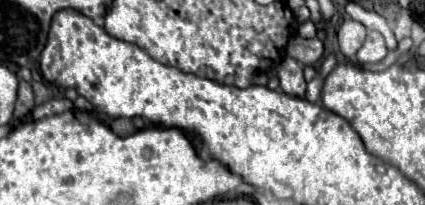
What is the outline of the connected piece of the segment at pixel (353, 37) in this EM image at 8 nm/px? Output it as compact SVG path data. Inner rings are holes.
M345 18L337 30L337 36L339 36L339 50L347 56L347 58L355 58L357 50L361 48L361 44L365 42L365 36L367 36L367 30L363 24L351 20L351 18Z

